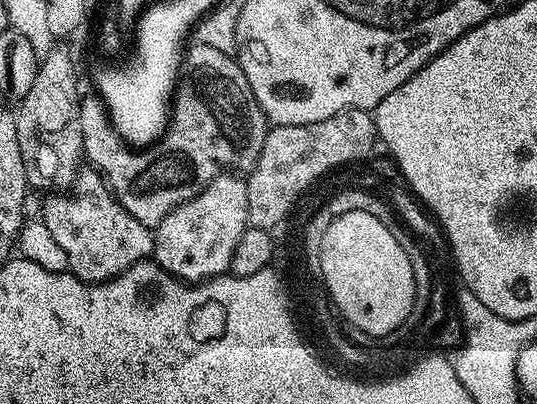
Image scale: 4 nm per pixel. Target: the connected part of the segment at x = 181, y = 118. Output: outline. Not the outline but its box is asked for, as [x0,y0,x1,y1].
[78,42,268,226]

